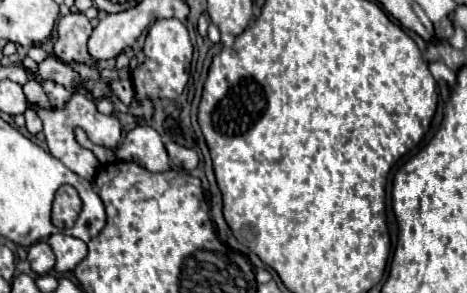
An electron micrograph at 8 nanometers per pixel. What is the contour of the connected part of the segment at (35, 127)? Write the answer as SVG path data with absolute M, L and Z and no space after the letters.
M28 107L28 109L24 111L24 117L26 117L26 129L28 129L32 135L36 135L36 133L42 131L42 119L36 115L36 111L34 111L32 107Z

